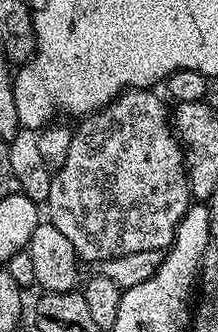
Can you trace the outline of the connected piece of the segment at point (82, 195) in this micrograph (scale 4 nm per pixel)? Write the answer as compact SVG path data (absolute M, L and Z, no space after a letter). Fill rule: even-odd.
M132 88L124 91L111 104L104 105L100 111L92 112L89 116L79 119L77 121L78 128L76 124L73 129L74 137L72 138L72 146L68 146L68 158L64 158L62 167L52 175L52 186L45 207L50 208L49 223L54 224L56 230L60 230L60 234L64 234L64 238L68 238L68 242L72 242L79 261L86 263L87 260L88 263L98 266L101 265L103 260L120 258L124 254L136 254L140 250L169 249L174 242L178 223L182 221L184 214L190 209L192 197L188 186L188 178L186 177L184 149L172 127L172 120L168 115L167 101L165 99L162 101L156 93L157 91L145 88Z

